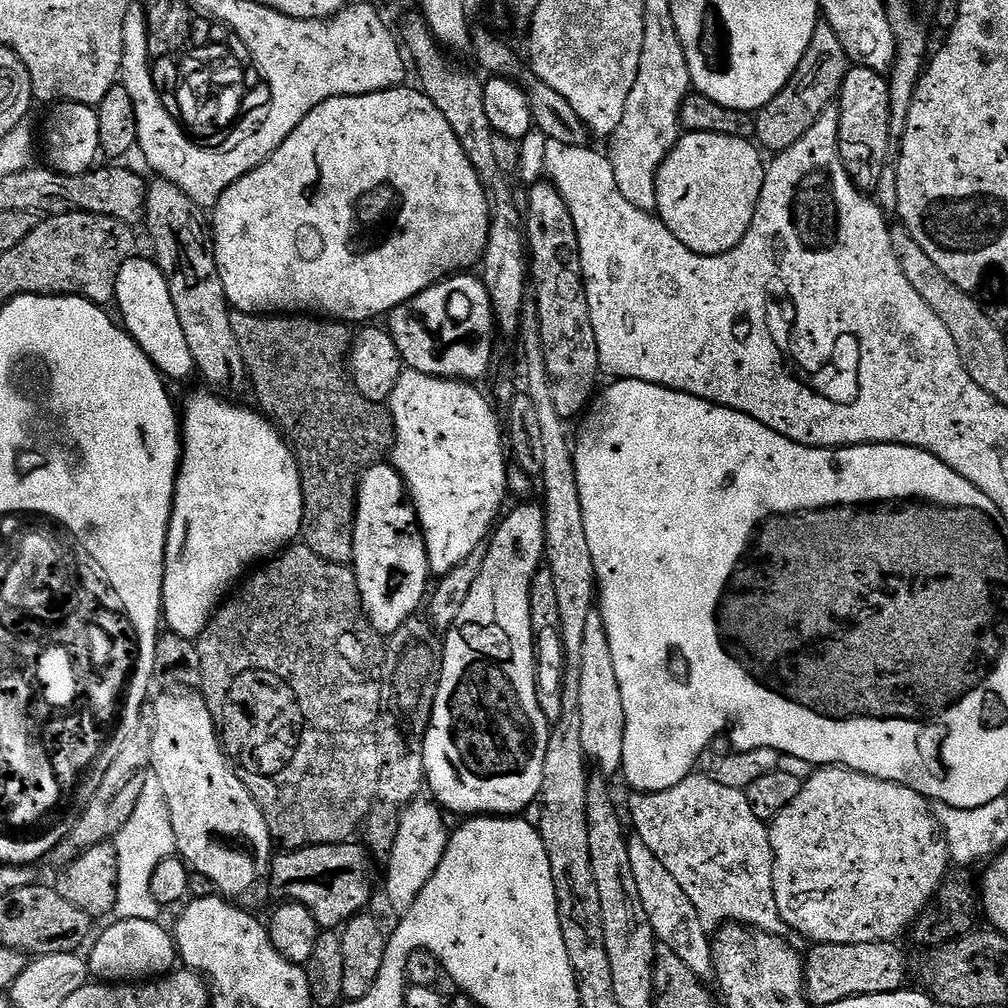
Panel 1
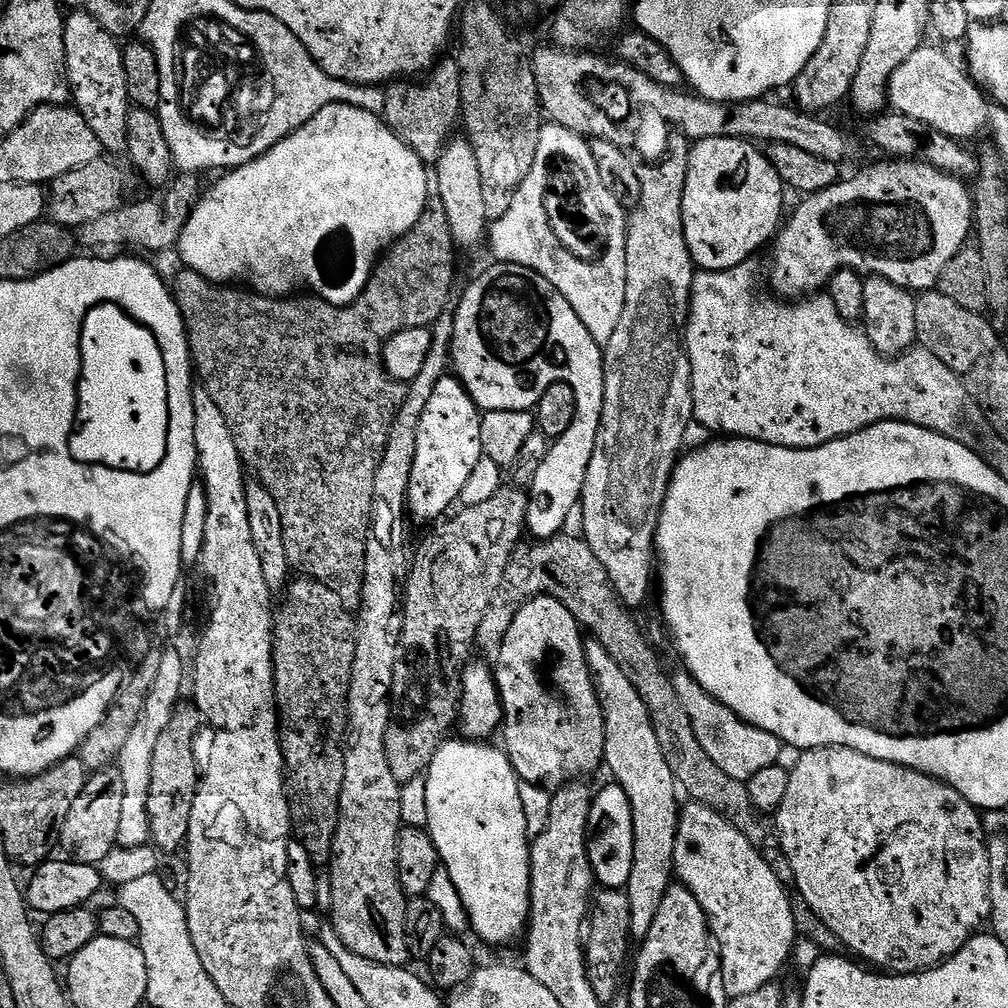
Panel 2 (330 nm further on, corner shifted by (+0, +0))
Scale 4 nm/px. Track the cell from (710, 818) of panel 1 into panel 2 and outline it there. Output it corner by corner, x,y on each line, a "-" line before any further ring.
695,802
683,805
674,846
674,876
698,898
698,906
702,906
708,916
708,927
720,944
722,978
730,998
754,994
754,990
773,983
792,952
792,943
798,940
789,889
780,881
779,871
764,861
758,849
756,844
746,842
746,834
734,830
734,826
714,814
714,810

